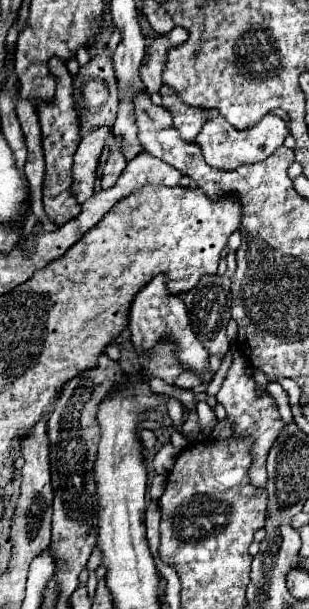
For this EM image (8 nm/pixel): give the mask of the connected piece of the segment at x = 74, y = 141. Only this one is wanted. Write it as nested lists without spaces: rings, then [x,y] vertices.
[[[52,59],[50,63],[52,75],[56,77],[56,97],[52,103],[38,103],[38,119],[42,127],[42,149],[44,149],[44,159],[46,159],[46,175],[44,175],[44,211],[48,213],[50,219],[54,219],[58,225],[68,223],[70,219],[78,217],[82,207],[72,201],[72,157],[74,151],[80,143],[80,117],[74,107],[72,99],[72,77],[60,59]]]

